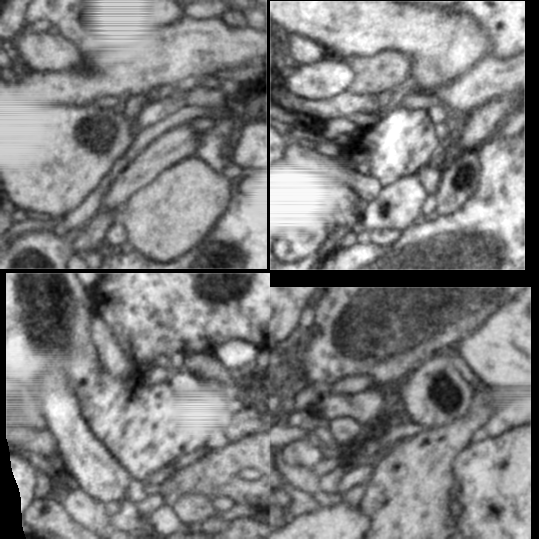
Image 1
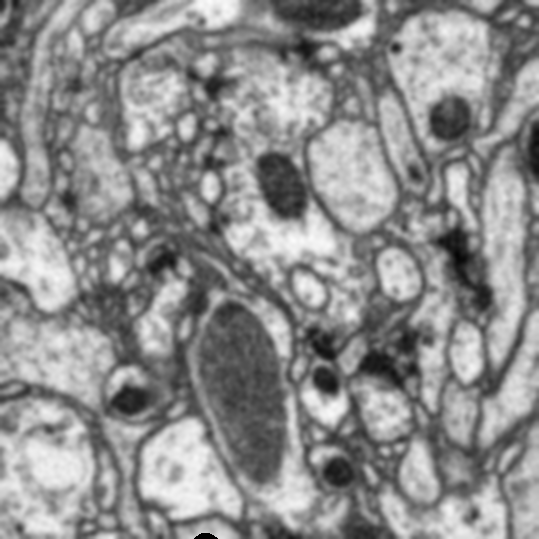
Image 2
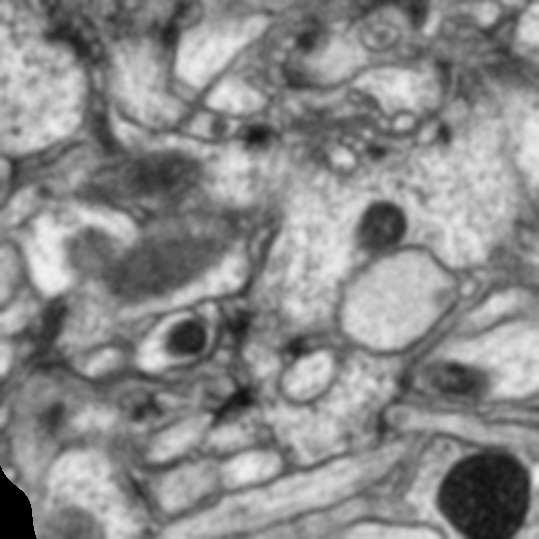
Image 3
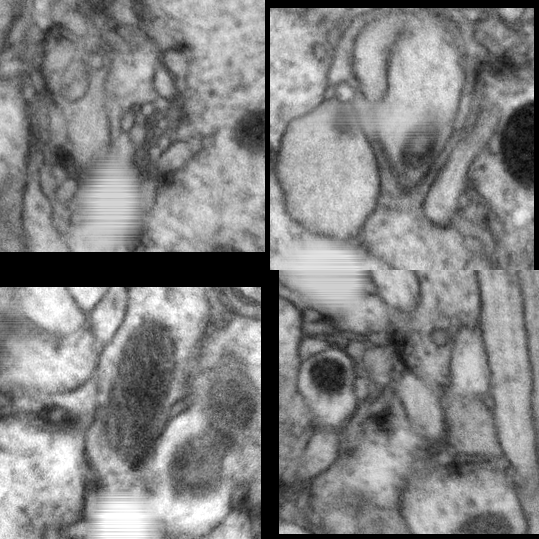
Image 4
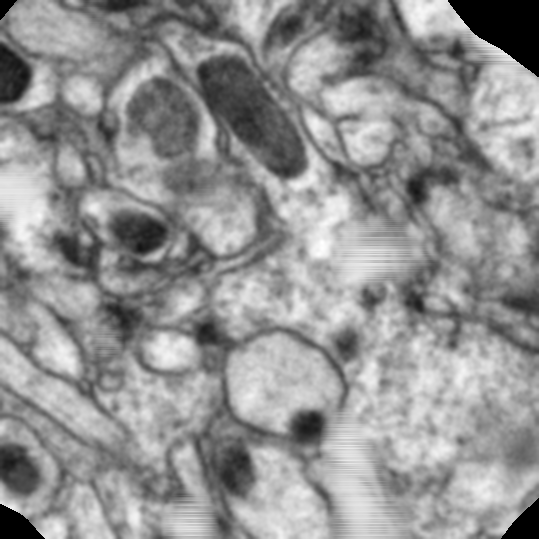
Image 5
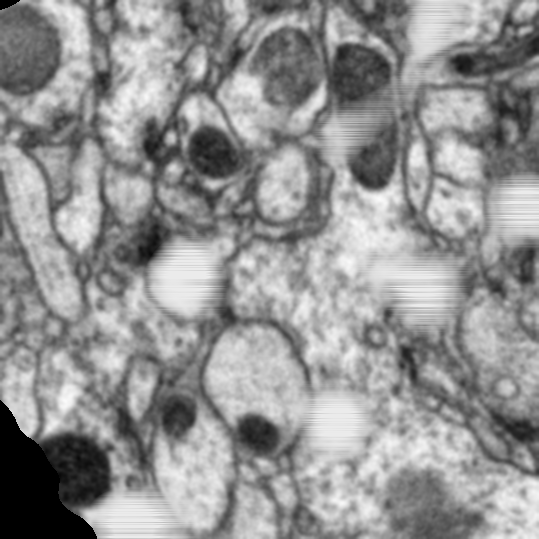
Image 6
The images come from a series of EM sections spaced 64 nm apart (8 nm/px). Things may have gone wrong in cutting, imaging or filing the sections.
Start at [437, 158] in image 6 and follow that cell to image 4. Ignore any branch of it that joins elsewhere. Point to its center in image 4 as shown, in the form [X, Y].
[44, 296]

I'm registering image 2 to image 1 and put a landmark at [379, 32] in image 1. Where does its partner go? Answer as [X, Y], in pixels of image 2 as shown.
[499, 412]

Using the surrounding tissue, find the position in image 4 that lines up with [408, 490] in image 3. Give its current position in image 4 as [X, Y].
[512, 217]

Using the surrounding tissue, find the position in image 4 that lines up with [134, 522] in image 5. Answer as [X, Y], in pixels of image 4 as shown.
[525, 210]

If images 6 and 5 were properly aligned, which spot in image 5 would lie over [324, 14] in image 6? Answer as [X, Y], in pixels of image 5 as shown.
[169, 50]

